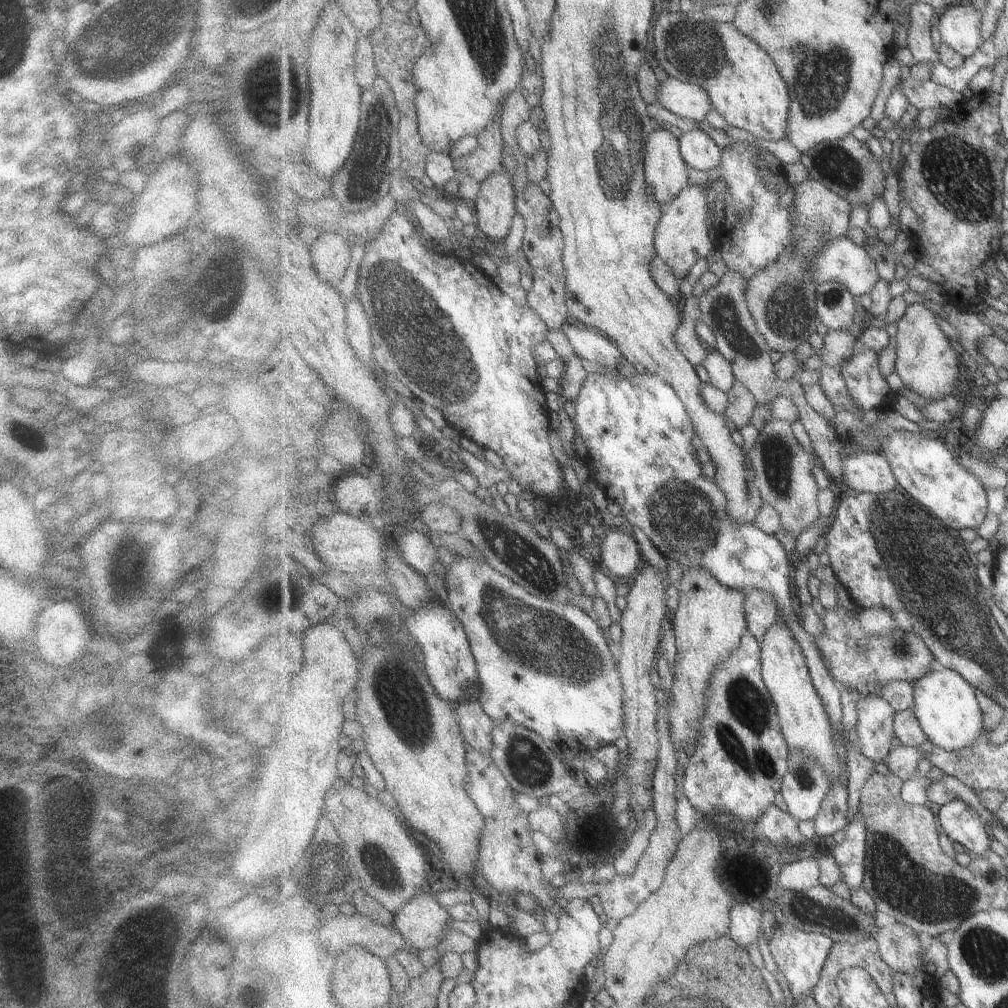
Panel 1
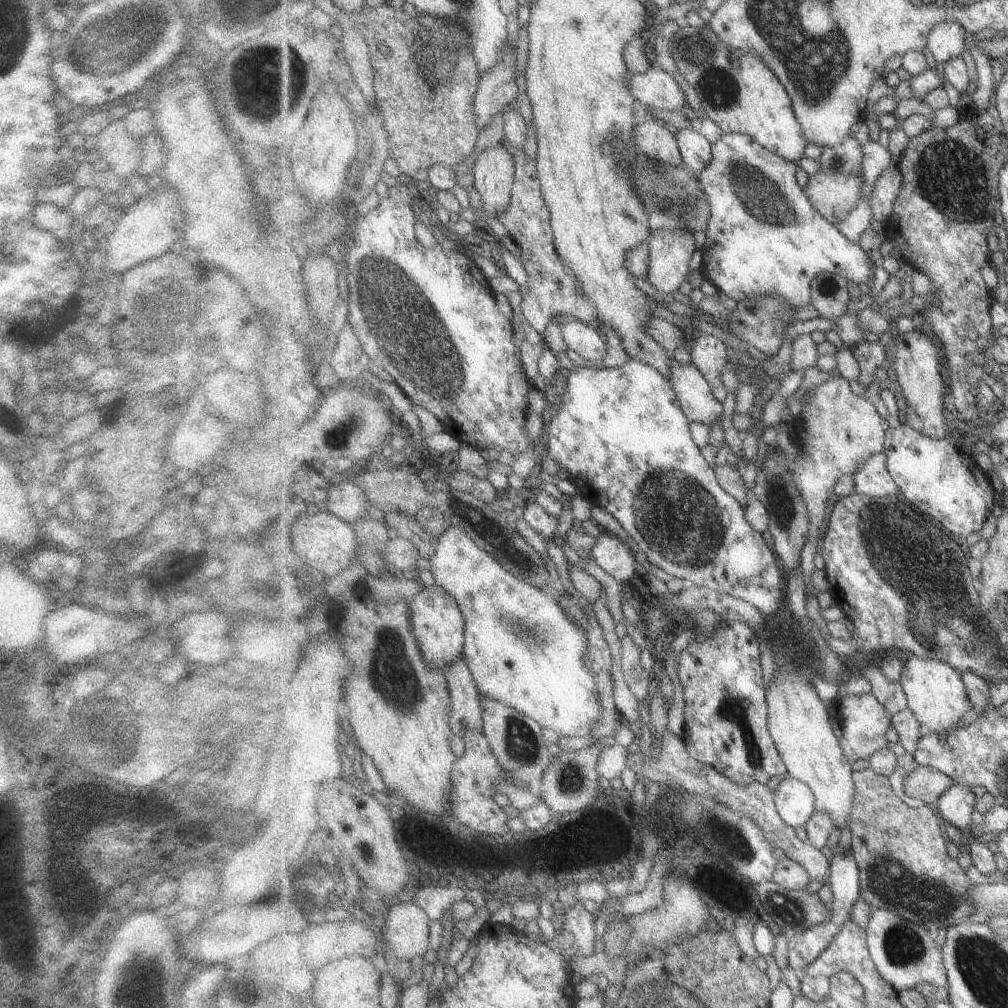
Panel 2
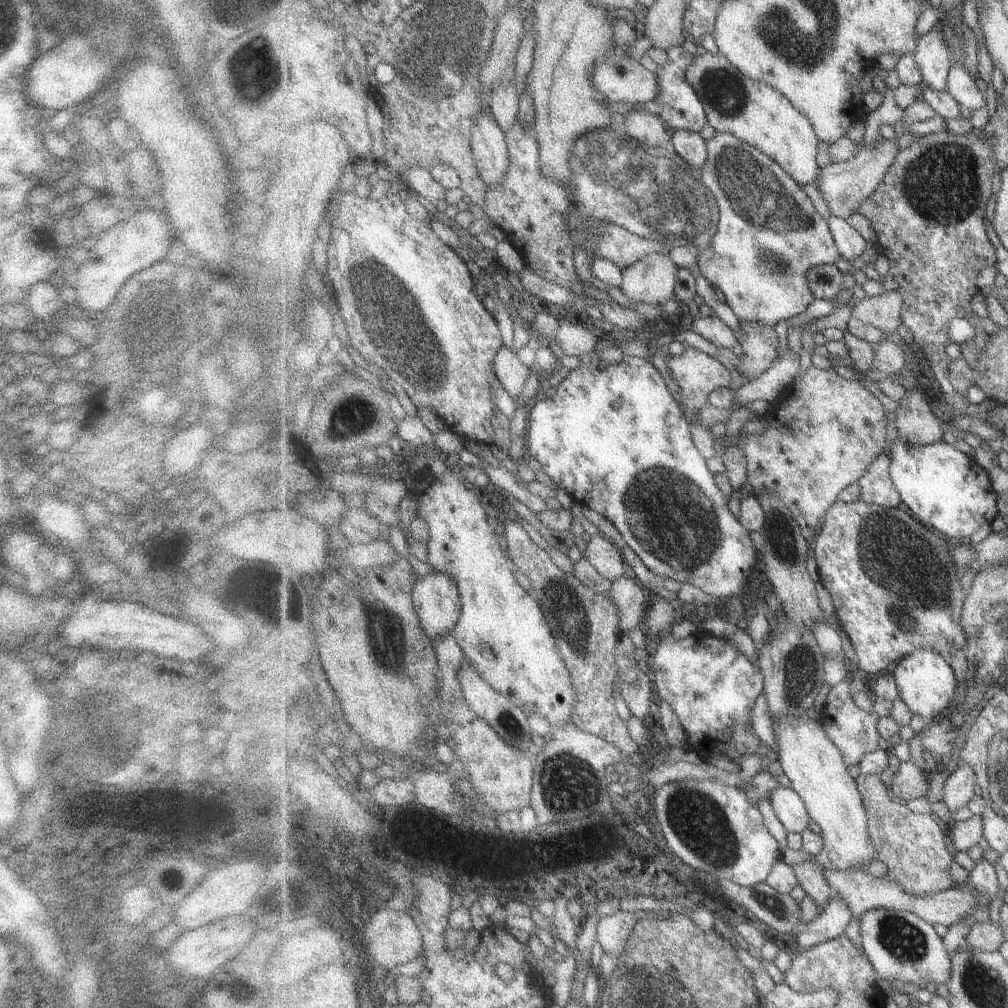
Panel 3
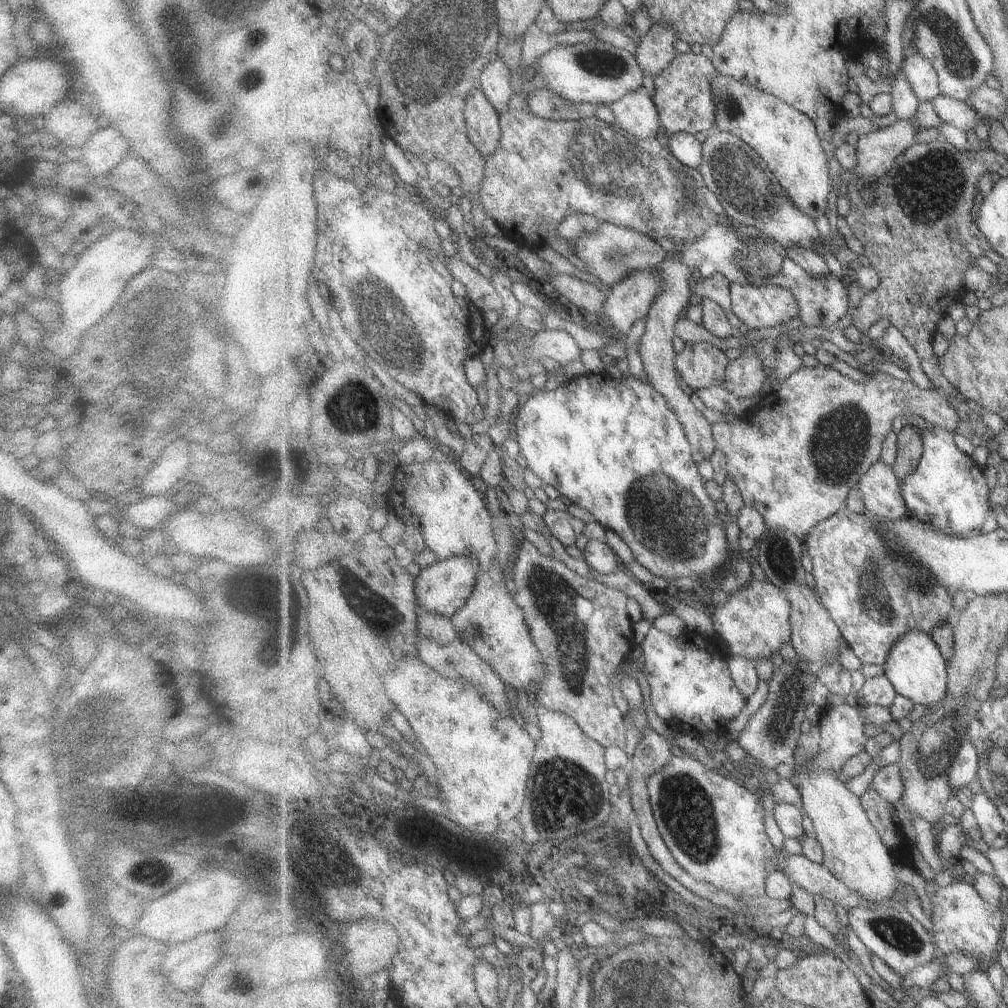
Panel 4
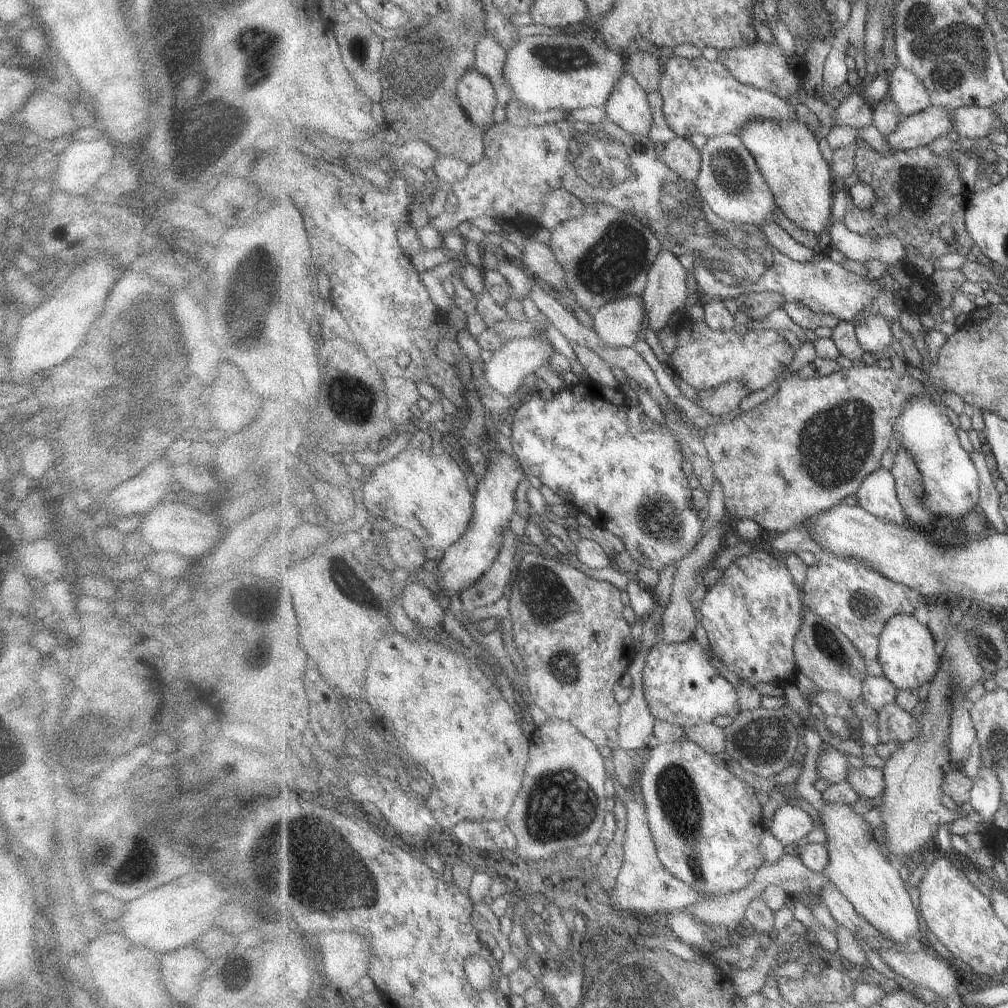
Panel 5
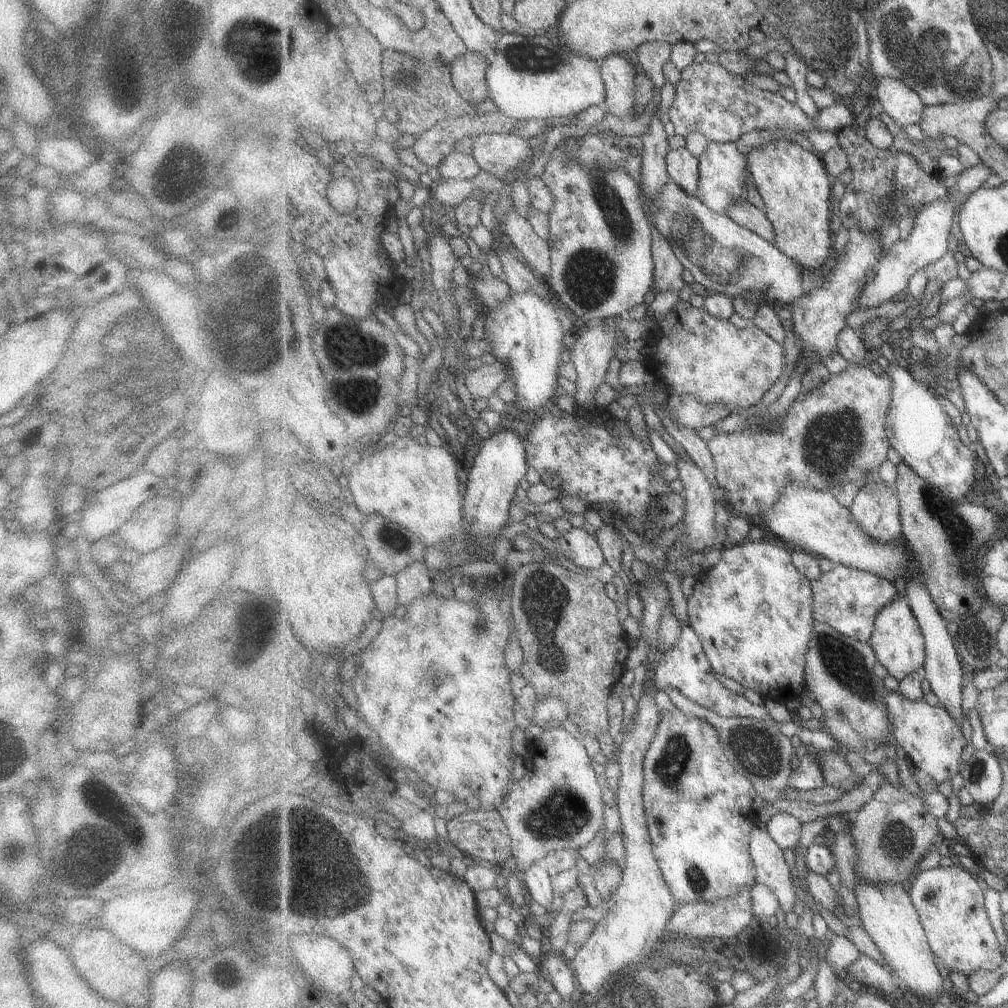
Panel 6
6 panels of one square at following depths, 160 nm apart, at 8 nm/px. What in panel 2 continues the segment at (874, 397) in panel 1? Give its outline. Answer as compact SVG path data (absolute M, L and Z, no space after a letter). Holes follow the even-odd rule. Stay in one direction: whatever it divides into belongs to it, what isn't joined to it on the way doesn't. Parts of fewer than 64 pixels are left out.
M863 342L853 348L852 354L857 358L861 368L859 383L868 389L873 382L877 382L877 370L885 363L885 346L881 342Z

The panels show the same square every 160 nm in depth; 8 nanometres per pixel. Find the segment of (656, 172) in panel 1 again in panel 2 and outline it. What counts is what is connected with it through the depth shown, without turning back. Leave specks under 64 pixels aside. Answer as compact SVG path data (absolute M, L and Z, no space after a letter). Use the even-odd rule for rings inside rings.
M659 118L651 122L637 122L633 128L633 138L638 150L649 158L673 166L684 165L676 136L667 130Z

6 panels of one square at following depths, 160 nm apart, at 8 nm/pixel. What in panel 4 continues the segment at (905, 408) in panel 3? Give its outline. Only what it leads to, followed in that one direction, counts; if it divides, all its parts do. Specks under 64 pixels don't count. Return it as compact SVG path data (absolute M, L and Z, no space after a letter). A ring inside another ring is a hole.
M904 423L904 427L898 433L897 461L892 467L900 482L916 472L922 455L923 436L917 428Z

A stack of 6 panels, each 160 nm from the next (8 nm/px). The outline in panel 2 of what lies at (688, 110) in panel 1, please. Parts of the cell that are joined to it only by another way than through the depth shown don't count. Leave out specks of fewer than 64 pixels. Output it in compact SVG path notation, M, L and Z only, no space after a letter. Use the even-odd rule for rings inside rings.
M657 65L648 72L627 70L627 86L638 104L662 111L681 111L687 104L681 84Z

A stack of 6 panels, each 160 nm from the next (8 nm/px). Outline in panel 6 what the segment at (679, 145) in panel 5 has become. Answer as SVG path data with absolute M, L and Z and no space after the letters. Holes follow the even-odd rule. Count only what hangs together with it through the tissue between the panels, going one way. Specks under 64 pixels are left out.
M684 147L671 150L666 162L670 181L683 188L689 196L697 196L701 182L699 157Z

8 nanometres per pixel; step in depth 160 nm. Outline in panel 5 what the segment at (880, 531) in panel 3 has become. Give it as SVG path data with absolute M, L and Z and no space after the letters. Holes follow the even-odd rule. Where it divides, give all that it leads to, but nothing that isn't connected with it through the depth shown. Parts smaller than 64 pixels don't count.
M799 527L779 533L768 533L763 538L762 545L776 555L782 553L783 550L786 550L787 554L810 551L818 557L819 562L809 568L807 578L805 578L804 606L809 608L813 614L821 616L839 628L865 658L875 660L879 657L879 634L883 632L889 618L895 614L915 614L919 606L927 605L927 598L909 586L885 578L883 574L859 562L857 558L837 558L835 554L821 550L821 546L811 541L813 536L809 534L811 530Z

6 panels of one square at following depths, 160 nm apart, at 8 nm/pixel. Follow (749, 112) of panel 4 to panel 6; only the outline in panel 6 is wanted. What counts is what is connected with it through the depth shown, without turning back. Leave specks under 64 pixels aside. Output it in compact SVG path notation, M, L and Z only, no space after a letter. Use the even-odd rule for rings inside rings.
M785 139L775 140L748 153L748 169L765 204L765 214L775 230L776 246L805 272L815 272L832 263L833 178L821 155Z

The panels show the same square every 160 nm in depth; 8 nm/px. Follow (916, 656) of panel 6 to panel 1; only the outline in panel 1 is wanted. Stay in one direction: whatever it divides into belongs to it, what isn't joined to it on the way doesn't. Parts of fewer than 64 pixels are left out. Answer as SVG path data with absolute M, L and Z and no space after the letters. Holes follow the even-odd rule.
M948 668L932 670L912 685L916 704L914 711L929 743L946 751L958 751L972 747L984 734L984 710L981 710L977 688L961 674Z

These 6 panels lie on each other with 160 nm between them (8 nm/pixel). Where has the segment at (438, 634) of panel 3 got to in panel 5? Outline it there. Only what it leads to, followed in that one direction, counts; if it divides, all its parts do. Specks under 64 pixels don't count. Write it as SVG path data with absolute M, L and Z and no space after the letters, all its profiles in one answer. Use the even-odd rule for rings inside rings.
M489 450L487 456L487 470L480 474L477 481L475 494L473 495L473 521L464 537L447 550L445 557L438 564L432 577L436 577L438 587L447 596L460 595L463 590L473 586L491 564L497 560L499 552L505 542L505 534L509 527L509 521L516 513L516 493L519 482L527 476L521 469L516 456L508 456L507 452Z

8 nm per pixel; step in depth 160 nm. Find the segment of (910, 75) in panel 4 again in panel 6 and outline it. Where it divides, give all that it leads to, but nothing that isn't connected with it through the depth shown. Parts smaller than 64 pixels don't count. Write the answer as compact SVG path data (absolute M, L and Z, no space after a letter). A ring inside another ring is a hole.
M895 78L879 81L875 99L883 106L884 113L900 129L907 125L919 124L927 112L927 106L921 96L905 82Z

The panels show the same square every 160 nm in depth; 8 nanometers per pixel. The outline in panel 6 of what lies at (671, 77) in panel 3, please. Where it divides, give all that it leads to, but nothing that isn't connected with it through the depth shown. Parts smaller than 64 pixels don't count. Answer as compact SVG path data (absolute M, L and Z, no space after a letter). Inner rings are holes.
M719 62L692 63L681 74L667 115L676 134L685 139L692 133L701 132L710 142L729 143L737 142L745 132L774 128L797 133L805 130L835 130L839 133L860 122L851 108L851 101L835 100L829 108L819 110L817 116L809 116L778 92L759 90L747 84L741 76L728 72Z

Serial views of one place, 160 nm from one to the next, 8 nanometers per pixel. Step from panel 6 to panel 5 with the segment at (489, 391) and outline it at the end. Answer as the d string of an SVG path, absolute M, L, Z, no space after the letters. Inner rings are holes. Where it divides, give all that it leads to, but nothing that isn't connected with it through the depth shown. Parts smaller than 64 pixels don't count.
M526 337L515 339L501 346L488 362L483 363L482 380L486 381L491 388L501 395L514 399L515 393L521 387L523 380L529 374L534 374L535 370L541 368L541 366L548 366L554 355L556 355L555 346L551 344L549 338Z

